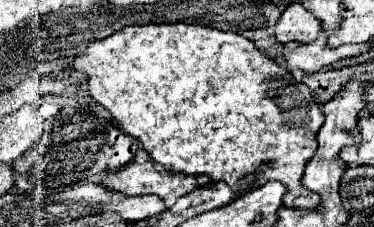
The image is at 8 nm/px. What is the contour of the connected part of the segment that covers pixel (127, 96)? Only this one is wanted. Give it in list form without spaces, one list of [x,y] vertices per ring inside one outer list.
[[[185,23],[127,25],[101,41],[89,41],[85,53],[73,59],[73,69],[87,75],[89,95],[113,115],[123,133],[139,139],[143,149],[163,169],[207,175],[211,181],[225,181],[237,191],[237,181],[243,175],[257,171],[261,163],[269,161],[267,181],[275,179],[287,187],[283,205],[301,209],[319,205],[319,195],[305,189],[301,177],[305,163],[315,155],[323,113],[305,83],[297,81],[241,33]]]

